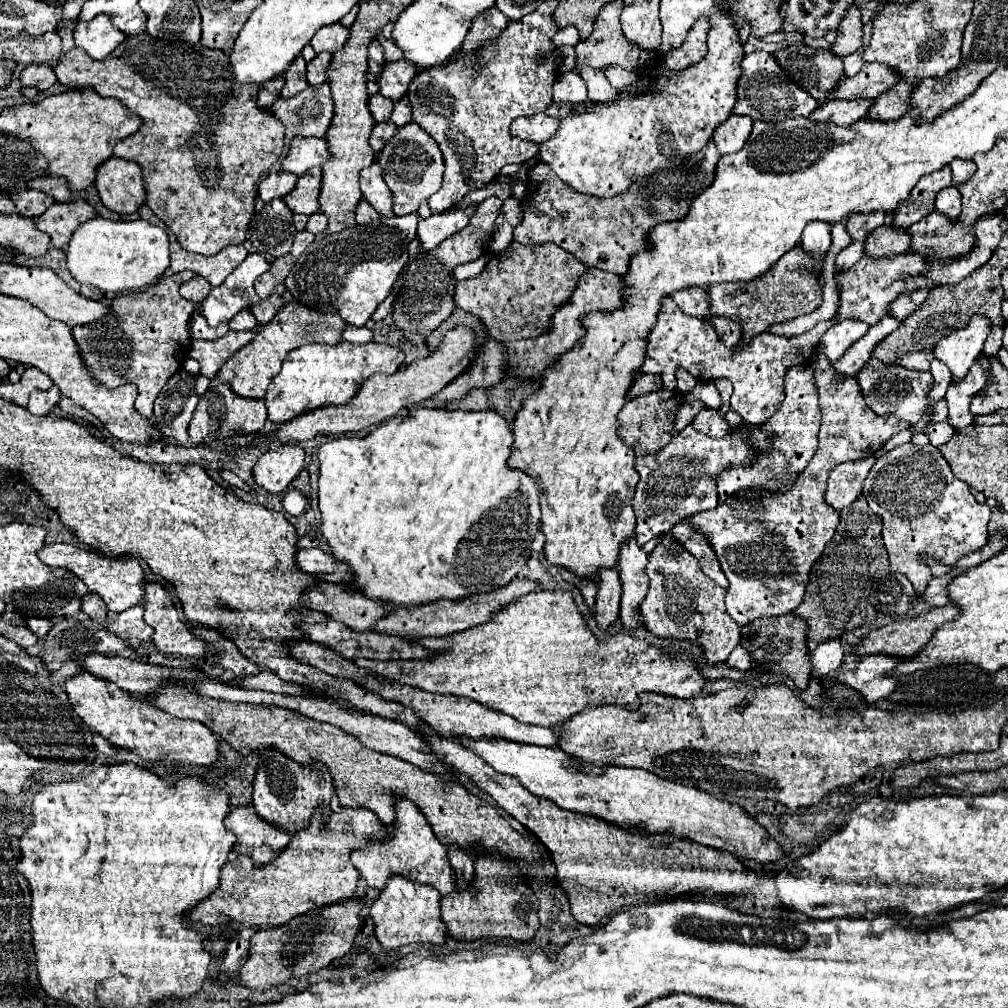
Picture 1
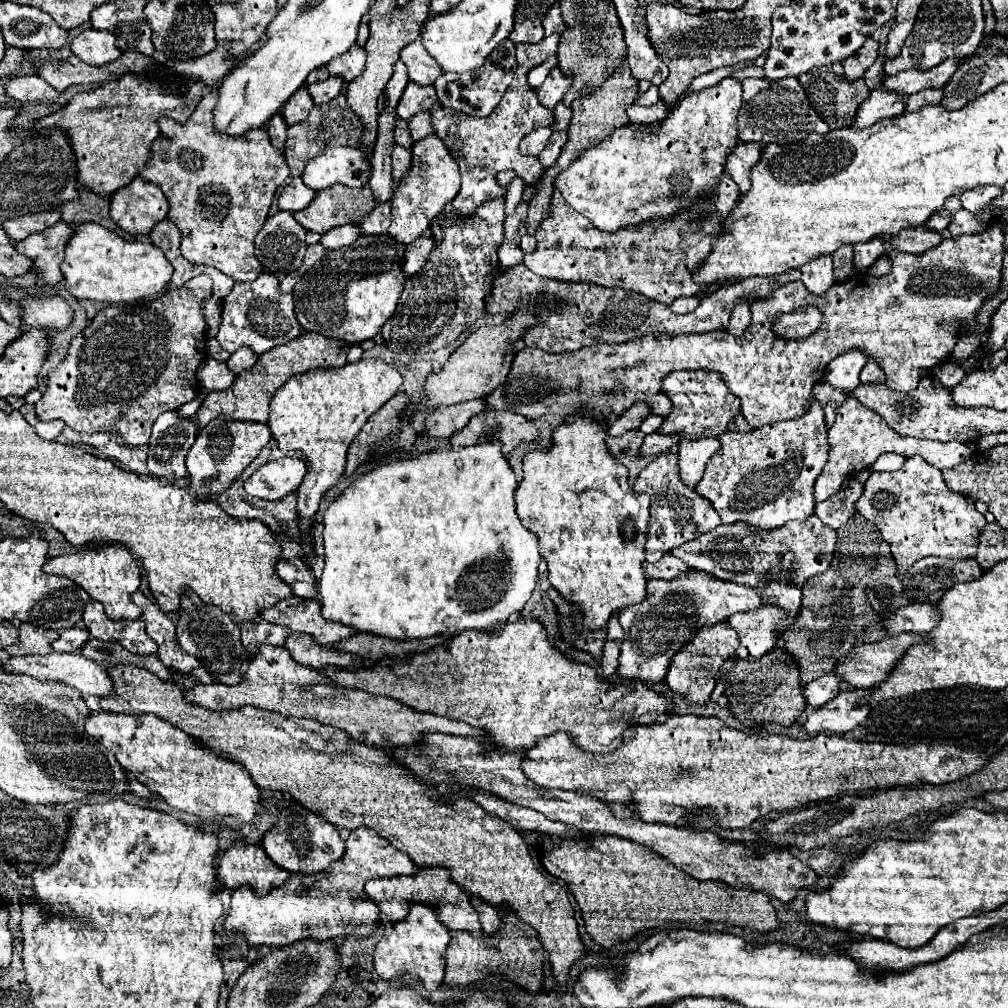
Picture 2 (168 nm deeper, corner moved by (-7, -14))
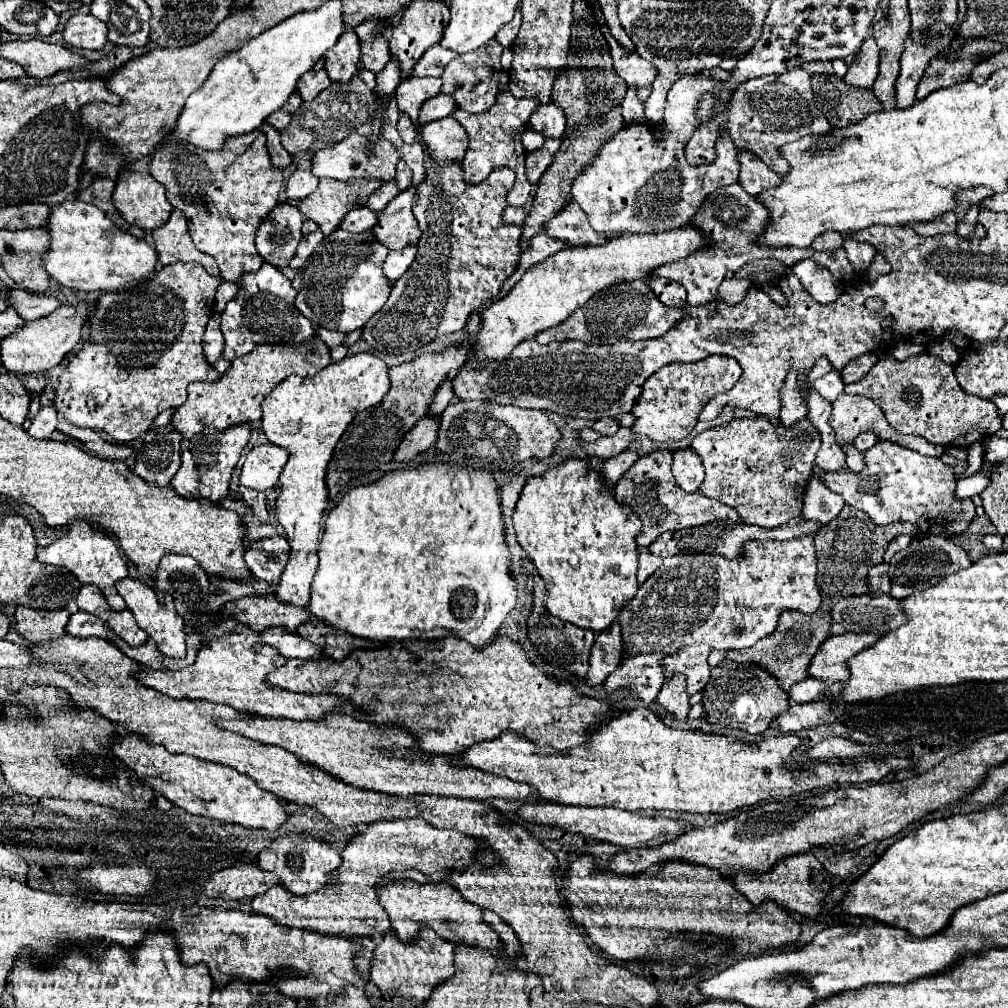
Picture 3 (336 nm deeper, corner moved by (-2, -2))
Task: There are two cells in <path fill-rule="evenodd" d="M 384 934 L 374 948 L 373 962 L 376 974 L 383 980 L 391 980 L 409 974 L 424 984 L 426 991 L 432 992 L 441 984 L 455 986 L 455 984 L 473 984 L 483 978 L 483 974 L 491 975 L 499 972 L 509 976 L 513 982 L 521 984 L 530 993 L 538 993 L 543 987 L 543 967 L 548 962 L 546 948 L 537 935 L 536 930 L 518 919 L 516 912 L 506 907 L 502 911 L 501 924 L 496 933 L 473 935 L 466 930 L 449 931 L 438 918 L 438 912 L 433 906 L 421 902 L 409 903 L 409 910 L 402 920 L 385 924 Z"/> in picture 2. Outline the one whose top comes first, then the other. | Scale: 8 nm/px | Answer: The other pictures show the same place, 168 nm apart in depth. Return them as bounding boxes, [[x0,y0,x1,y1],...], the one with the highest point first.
[[373,902,451,992],[444,907,548,993]]

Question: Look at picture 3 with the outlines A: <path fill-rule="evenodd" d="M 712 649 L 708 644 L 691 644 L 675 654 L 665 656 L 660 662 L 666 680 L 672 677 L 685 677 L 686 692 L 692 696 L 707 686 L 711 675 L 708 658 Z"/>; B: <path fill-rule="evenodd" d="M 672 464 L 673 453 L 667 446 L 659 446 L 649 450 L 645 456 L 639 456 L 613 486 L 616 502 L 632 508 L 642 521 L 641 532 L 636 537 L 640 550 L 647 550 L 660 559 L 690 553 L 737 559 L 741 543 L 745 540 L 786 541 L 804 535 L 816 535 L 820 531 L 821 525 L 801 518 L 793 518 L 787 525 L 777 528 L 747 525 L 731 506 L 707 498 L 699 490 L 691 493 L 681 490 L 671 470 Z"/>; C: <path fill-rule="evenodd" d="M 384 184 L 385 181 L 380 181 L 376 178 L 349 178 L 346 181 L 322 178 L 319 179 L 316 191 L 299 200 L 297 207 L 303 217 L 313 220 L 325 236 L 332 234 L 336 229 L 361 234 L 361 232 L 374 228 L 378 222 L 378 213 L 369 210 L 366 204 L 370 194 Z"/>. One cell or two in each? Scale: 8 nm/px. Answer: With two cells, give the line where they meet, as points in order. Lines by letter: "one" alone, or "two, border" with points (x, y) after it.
A: one
B: two, border (745, 524), (731, 524), (727, 520), (716, 520), (693, 527), (667, 530), (647, 549)
C: two, border (365, 205), (352, 209), (343, 218), (338, 226), (339, 228)

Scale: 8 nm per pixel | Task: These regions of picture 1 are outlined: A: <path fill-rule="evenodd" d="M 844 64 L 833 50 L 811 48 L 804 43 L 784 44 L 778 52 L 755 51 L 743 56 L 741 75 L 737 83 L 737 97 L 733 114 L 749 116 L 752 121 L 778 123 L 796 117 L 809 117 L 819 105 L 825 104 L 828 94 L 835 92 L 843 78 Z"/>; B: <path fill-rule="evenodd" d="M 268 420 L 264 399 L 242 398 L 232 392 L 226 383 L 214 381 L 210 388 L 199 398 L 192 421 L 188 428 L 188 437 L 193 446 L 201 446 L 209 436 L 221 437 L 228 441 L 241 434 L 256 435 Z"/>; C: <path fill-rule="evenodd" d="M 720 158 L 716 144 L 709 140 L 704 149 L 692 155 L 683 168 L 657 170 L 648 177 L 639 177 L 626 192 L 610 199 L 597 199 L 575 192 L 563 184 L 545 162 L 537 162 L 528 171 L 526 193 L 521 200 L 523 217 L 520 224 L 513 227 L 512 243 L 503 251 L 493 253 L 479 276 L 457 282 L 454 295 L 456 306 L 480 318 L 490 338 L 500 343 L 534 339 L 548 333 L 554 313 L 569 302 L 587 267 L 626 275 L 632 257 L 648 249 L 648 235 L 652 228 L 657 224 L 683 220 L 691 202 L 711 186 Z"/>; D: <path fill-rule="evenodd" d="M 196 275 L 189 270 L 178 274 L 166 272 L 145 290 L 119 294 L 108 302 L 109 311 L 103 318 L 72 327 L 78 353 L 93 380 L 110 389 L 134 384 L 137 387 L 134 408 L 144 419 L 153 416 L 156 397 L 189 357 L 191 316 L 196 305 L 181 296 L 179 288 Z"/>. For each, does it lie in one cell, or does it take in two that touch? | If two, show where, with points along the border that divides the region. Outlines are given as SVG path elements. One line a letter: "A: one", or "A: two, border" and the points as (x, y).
A: two, border (773, 54), (773, 57), (783, 71), (819, 104)
B: one
C: two, border (513, 241), (532, 246), (547, 242), (555, 243), (587, 266)
D: one

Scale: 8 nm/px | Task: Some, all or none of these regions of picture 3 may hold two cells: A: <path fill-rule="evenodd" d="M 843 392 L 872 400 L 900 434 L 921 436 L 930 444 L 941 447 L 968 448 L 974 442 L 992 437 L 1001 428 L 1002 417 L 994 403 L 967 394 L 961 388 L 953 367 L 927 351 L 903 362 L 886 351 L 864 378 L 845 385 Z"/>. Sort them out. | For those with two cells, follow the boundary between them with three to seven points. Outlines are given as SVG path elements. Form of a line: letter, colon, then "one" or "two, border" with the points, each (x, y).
A: one

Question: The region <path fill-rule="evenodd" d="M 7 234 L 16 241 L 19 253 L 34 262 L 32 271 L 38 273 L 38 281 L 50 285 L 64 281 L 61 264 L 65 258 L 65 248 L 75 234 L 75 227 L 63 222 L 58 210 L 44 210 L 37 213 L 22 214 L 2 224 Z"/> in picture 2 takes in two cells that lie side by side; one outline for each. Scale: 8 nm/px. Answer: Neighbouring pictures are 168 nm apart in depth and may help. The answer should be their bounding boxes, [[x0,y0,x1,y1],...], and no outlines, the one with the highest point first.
[[2,209,62,241],[16,221,75,285]]

